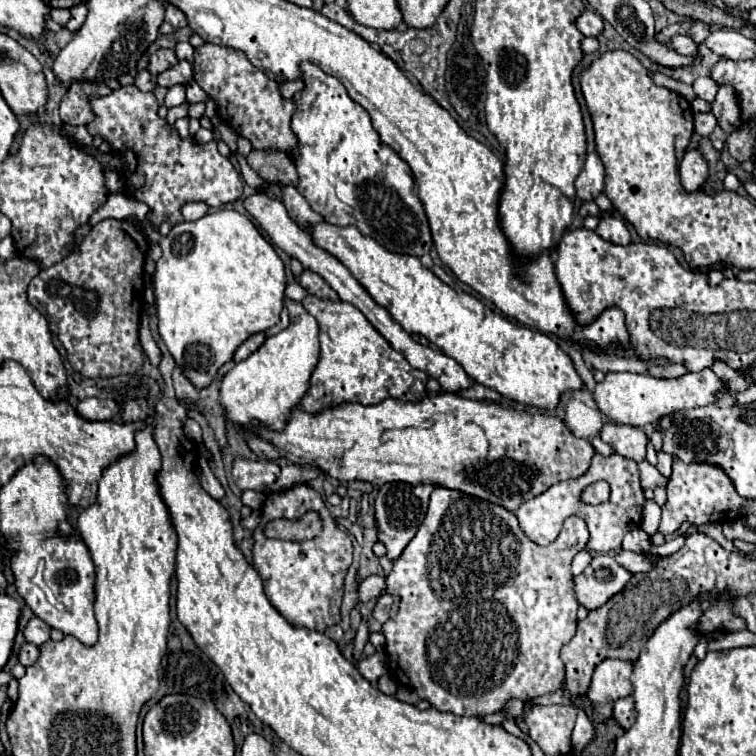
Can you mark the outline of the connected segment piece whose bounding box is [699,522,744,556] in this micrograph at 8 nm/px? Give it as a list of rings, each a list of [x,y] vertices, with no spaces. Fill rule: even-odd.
[[[709,522],[699,527],[699,532],[702,532],[718,542],[723,548],[731,552],[737,552],[744,555],[742,551],[735,547],[732,540],[727,539],[722,531],[722,526],[716,522]]]

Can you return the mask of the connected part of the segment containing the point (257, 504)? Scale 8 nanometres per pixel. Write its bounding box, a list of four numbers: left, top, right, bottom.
[241,490,265,510]

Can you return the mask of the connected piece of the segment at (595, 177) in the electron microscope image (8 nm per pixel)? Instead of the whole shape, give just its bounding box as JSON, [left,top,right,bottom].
[575,154,605,202]

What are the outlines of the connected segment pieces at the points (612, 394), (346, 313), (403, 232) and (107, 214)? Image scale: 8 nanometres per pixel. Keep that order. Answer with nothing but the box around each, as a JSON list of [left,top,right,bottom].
[[595,368,729,426],[301,296,427,412],[291,64,433,258],[89,194,147,224]]

